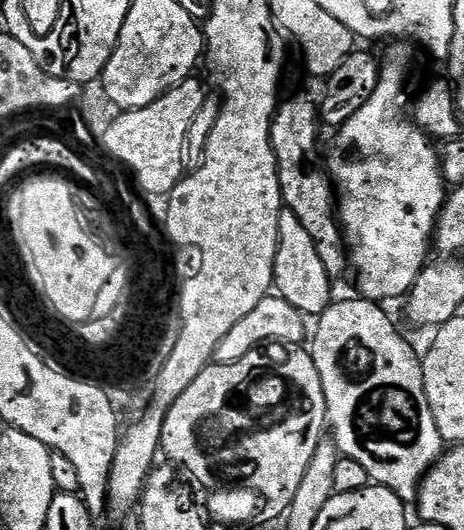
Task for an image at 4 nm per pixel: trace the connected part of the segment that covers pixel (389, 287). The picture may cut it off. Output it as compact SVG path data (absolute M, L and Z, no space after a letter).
M390 42L385 45L386 53L383 54L383 56L380 56L380 71L378 73L378 85L376 86L376 90L372 94L372 98L364 105L362 105L361 108L357 109L356 111L356 118L353 120L346 120L345 123L343 123L343 128L339 130L338 137L335 138L334 141L332 141L332 148L336 150L344 150L345 152L352 153L353 156L357 157L350 163L346 169L340 170L340 180L338 182L338 188L340 191L340 199L337 201L336 204L336 215L342 225L342 230L346 238L347 245L349 245L348 248L348 256L349 259L352 261L352 268L354 271L354 268L356 271L358 271L358 288L363 297L367 300L373 300L375 302L387 302L386 300L394 300L397 298L397 296L405 297L407 293L409 293L410 289L413 288L414 283L416 282L416 278L420 273L422 273L422 269L427 267L428 259L426 260L426 255L429 254L430 248L432 252L432 241L434 240L434 229L438 227L438 215L442 213L442 205L446 202L446 197L448 195L448 181L446 177L443 175L442 172L442 162L440 159L440 152L439 149L436 147L434 149L435 141L431 139L431 137L427 136L425 132L422 131L421 128L418 127L417 124L414 123L413 119L408 118L408 109L411 107L412 100L411 97L406 97L406 71L410 68L410 48L411 45L406 42Z

